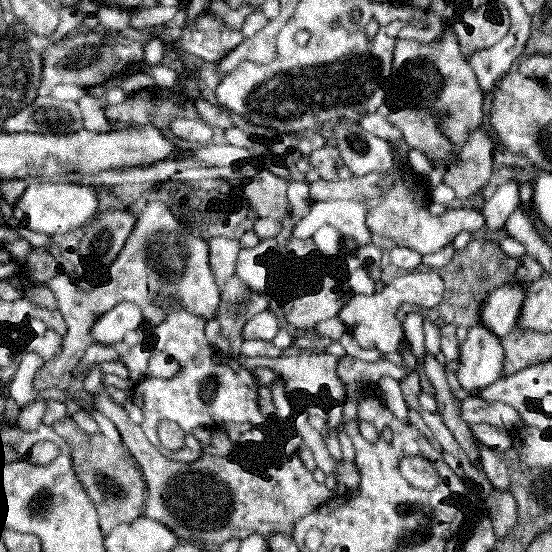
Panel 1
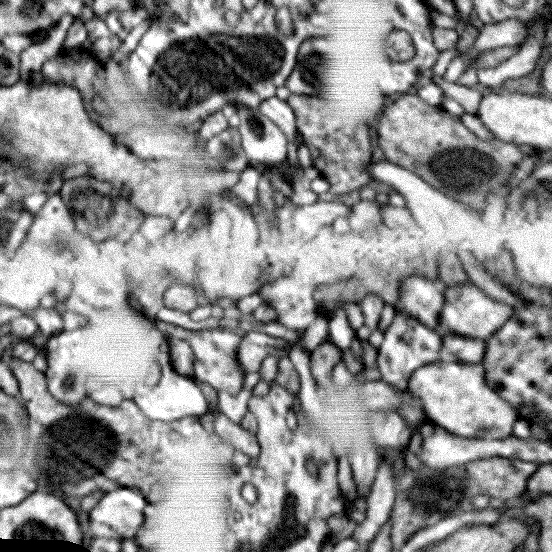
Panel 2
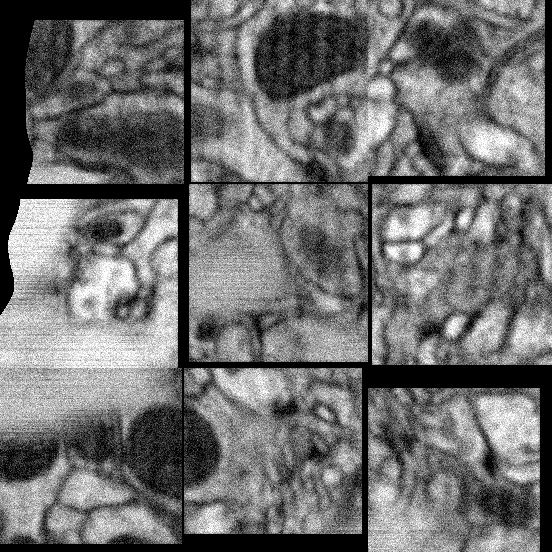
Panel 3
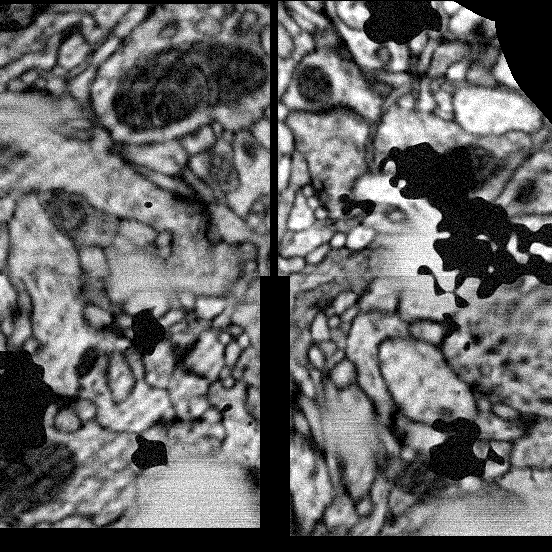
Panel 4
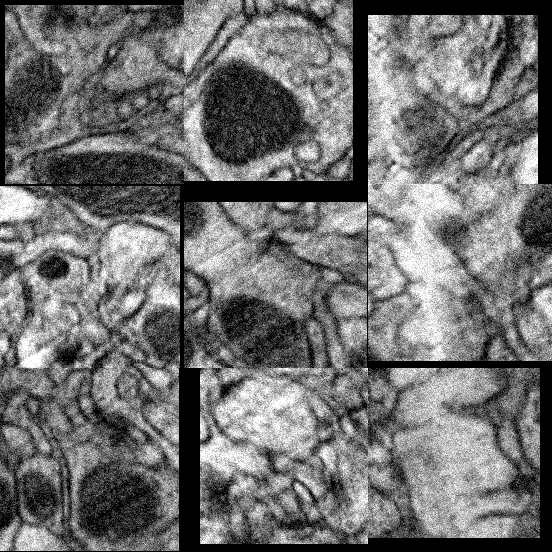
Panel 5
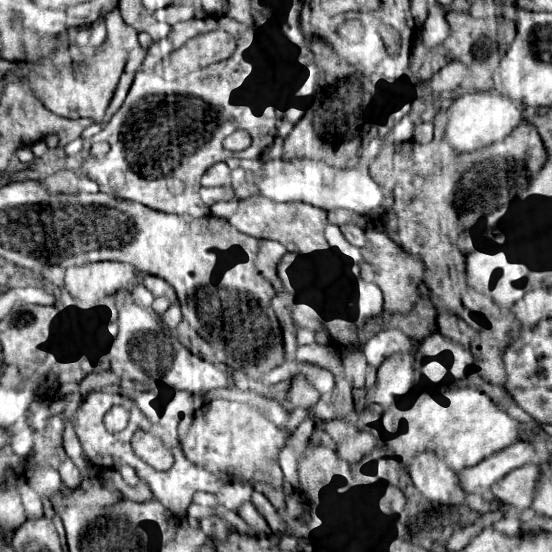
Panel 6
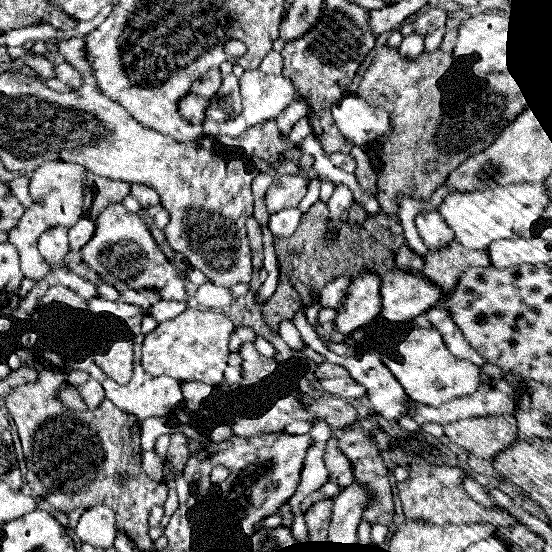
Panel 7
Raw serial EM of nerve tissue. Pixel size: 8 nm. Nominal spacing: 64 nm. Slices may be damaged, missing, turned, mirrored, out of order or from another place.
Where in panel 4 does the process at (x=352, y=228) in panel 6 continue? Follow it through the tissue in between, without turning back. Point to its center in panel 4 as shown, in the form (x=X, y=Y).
(x=375, y=220)

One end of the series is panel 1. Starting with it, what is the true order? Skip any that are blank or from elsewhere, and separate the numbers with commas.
1, 2, 4, 3, 7, 5, 6

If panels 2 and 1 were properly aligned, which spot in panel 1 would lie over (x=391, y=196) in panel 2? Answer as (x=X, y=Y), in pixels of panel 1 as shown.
(x=512, y=193)

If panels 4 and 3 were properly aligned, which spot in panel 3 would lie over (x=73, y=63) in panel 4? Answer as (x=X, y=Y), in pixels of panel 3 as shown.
(x=224, y=15)

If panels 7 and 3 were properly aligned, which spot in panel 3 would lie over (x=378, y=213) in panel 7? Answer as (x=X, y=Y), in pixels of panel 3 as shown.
(x=520, y=248)

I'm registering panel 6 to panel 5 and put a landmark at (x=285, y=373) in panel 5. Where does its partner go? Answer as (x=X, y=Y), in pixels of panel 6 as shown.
(x=249, y=388)

